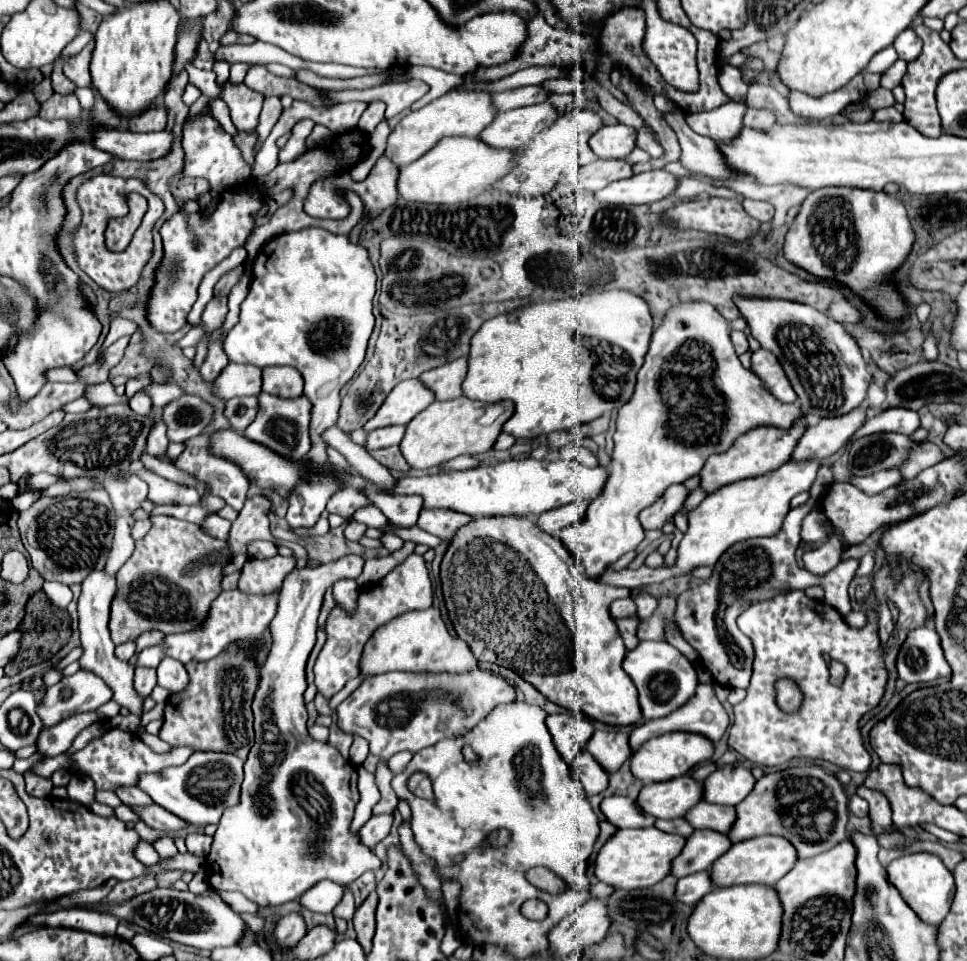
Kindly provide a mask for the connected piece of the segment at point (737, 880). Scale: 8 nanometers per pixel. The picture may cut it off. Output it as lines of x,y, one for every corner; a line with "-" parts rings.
758,836
750,840
736,842
726,854
722,854
710,870
714,886
736,886
736,884
764,884
764,886
774,886
782,876
786,876
794,864
796,864
796,848
782,836

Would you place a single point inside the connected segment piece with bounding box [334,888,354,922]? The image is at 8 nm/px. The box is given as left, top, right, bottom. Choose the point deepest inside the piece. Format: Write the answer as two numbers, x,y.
345,909

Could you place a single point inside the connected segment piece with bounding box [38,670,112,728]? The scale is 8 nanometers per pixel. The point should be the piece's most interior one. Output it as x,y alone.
81,692

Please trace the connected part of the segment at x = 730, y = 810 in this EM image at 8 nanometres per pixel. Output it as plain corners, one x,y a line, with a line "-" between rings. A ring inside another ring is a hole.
700,800
696,806
692,806
686,814
686,820
692,828
704,828
704,826
730,826
736,822
736,808
734,806
716,806
706,800

